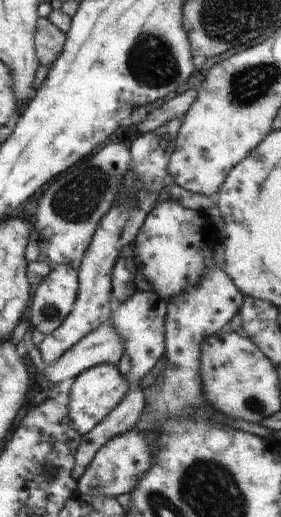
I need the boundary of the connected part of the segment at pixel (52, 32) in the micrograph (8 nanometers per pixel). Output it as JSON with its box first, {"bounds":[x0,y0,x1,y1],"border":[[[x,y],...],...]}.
{"bounds":[34,17,66,66],"border":[[[39,17],[34,30],[35,54],[41,66],[50,66],[63,52],[66,34],[49,22],[47,17]]]}

